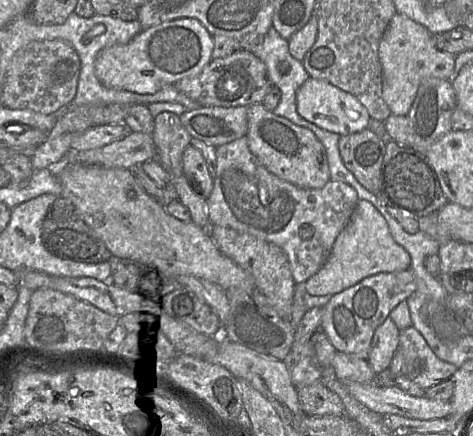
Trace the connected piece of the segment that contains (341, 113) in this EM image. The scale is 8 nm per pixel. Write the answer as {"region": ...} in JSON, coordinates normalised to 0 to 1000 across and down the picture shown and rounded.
{"region":[[[655,177],[628,209],[626,245],[632,264],[668,289],[717,307],[738,310],[776,296],[782,264],[744,216],[683,181]]]}

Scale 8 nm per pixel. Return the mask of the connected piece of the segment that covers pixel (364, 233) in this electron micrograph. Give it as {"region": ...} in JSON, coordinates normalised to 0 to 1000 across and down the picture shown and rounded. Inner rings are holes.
{"region":[[[759,456],[736,514],[710,546],[689,603],[641,649],[641,661],[658,679],[704,679],[776,635],[867,612],[867,585],[833,553],[814,500],[780,461]]]}

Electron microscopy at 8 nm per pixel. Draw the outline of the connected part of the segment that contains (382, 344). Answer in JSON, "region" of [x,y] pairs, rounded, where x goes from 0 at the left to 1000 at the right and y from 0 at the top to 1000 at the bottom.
{"region":[[[825,727],[793,757],[776,828],[795,860],[822,844],[844,794],[844,766]]]}

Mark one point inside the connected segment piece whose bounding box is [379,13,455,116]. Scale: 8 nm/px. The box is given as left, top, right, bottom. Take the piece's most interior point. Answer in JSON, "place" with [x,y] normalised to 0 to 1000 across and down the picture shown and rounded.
{"place":[863,122]}

